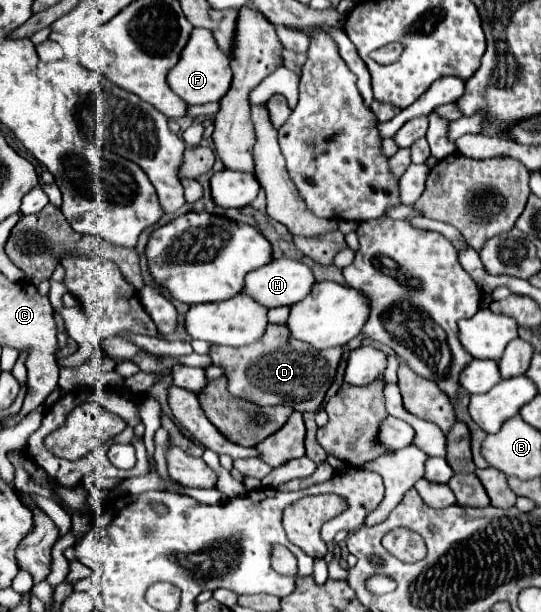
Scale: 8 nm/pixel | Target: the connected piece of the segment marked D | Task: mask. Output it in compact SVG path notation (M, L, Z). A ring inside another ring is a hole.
M268 324L266 334L256 342L240 348L212 346L212 362L222 366L228 378L228 390L232 396L254 402L258 406L286 404L298 412L318 412L322 400L334 382L342 348L314 350L306 342L294 340L286 324Z

